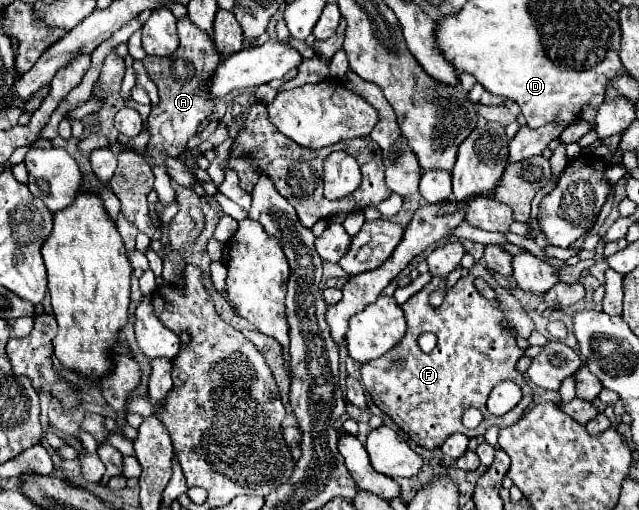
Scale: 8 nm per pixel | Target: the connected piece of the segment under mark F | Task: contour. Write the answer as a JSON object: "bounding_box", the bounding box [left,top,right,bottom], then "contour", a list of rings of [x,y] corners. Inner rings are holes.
{"bounding_box":[362,263,534,449],"contour":[[[476,263],[470,273],[462,277],[452,289],[446,289],[440,307],[432,307],[428,303],[430,293],[438,289],[444,289],[444,279],[432,277],[432,281],[422,291],[412,295],[402,305],[408,325],[402,341],[382,357],[362,365],[362,385],[368,389],[376,407],[382,409],[416,445],[424,449],[442,447],[452,433],[476,437],[484,435],[490,425],[508,427],[524,415],[532,399],[526,377],[516,371],[516,363],[524,355],[524,351],[518,349],[516,339],[530,337],[534,331],[534,321],[524,313],[514,295],[500,287],[492,273],[488,273],[488,269],[480,263]],[[478,277],[488,281],[488,285],[496,291],[496,299],[484,299],[476,291],[474,279]],[[504,325],[510,325],[512,331]],[[426,331],[438,337],[438,345],[428,355],[418,347],[418,337]],[[394,359],[404,359],[402,371],[394,369]],[[500,381],[518,383],[522,387],[522,401],[506,415],[496,417],[486,409],[486,401],[490,391]],[[470,407],[476,407],[484,415],[476,429],[466,429],[462,425],[462,415]]]}

